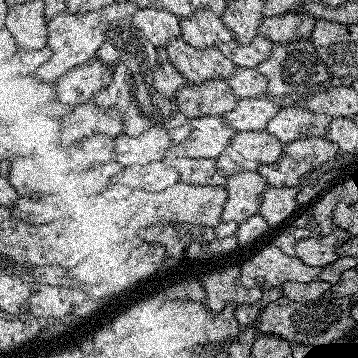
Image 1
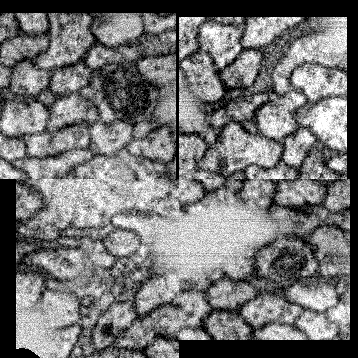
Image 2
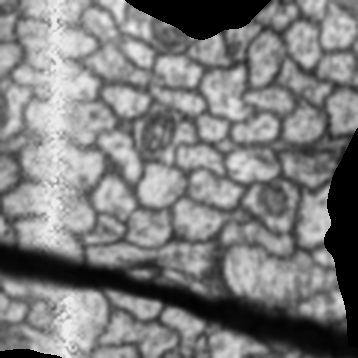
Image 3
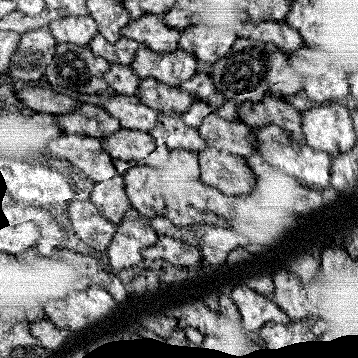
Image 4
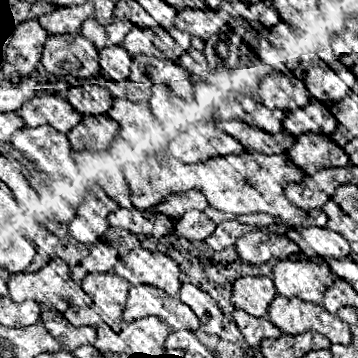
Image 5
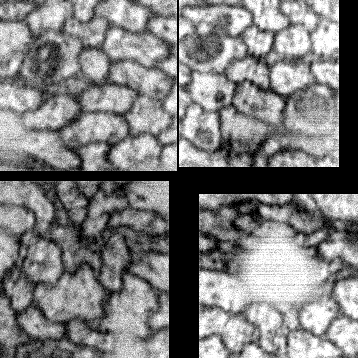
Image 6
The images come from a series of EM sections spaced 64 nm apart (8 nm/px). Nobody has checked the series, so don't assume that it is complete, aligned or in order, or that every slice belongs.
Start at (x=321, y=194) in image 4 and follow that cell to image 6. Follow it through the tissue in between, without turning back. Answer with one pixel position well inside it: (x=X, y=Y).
(x=242, y=134)

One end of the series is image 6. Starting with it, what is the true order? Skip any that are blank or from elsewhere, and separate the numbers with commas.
6, 3, 4, 1, 2, 5

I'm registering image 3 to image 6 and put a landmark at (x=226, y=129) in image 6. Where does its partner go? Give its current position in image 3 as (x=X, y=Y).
(x=176, y=229)

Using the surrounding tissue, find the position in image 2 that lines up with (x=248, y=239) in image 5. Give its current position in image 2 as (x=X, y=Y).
(x=70, y=252)

